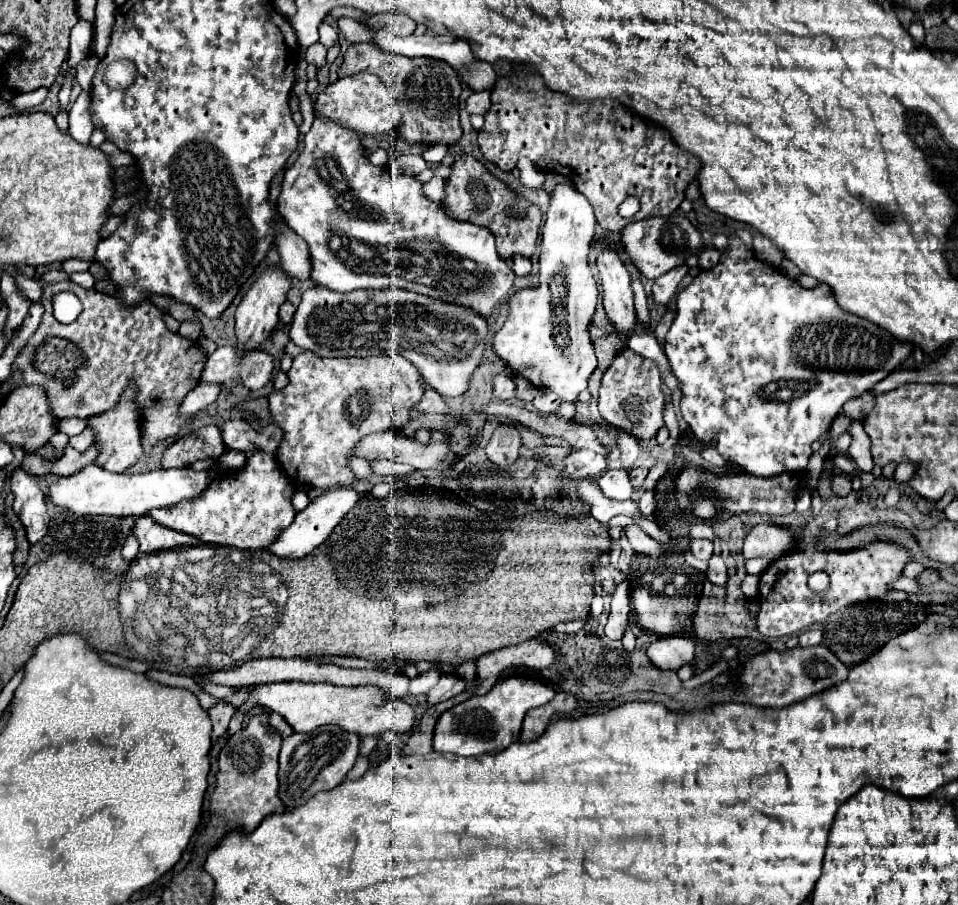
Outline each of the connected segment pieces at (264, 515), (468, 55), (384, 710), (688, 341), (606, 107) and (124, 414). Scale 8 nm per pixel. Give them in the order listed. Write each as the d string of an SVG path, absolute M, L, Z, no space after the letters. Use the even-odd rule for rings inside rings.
M255 452L247 458L247 464L239 472L215 480L213 488L209 488L201 500L179 504L177 508L157 508L149 512L149 516L161 526L197 536L209 544L239 550L261 550L293 522L295 512L289 506L289 496L293 492L295 488L289 484L289 480L285 480L281 468L275 462L275 456Z
M373 28L375 30L375 44L389 52L405 54L405 56L429 56L437 60L445 60L449 66L453 66L457 72L469 68L477 58L471 52L471 46L467 40L461 40L457 36L407 36L407 38L393 38L391 32L385 28Z
M275 682L255 686L249 700L241 706L249 710L253 704L261 704L267 710L281 714L295 732L311 732L317 726L335 724L347 732L383 734L383 732L408 732L415 723L415 711L405 700L389 698L377 686L335 686L335 684L301 684L301 682Z
M737 236L729 238L717 266L703 270L677 294L677 316L665 340L673 374L683 384L681 412L693 434L715 446L725 462L765 478L805 470L811 444L829 432L843 404L887 378L911 350L911 344L895 340L873 322L843 312L831 286L803 288L779 268L757 260Z
M513 66L513 68L515 68L515 76L501 76L501 78L497 78L497 82L495 82L493 88L491 88L491 110L489 110L489 114L485 116L485 126L483 126L483 130L479 130L479 150L483 152L485 160L495 162L495 164L497 164L499 168L503 168L503 170L513 170L513 168L517 166L519 156L527 156L527 158L529 158L531 162L535 162L543 172L555 172L555 174L567 176L567 178L573 182L573 186L589 198L589 202L591 202L591 206L593 206L593 210L595 210L597 224L601 224L601 228L605 228L605 230L615 230L615 232L619 232L619 230L623 230L627 224L631 224L633 220L645 220L645 218L651 218L651 216L671 216L671 214L679 208L679 204L681 204L683 198L685 198L683 192L685 192L687 184L697 176L699 160L693 158L693 156L689 156L689 154L685 154L685 152L681 152L681 150L669 140L669 134L667 134L665 130L661 130L661 128L653 126L653 124L641 120L639 116L633 116L633 114L631 114L629 110L625 110L625 106L621 106L619 102L599 102L599 100L597 100L597 102L577 102L577 100L569 100L569 96L549 90L549 88L543 84L543 80L541 80L533 70L529 70L529 68L525 68L525 66ZM629 194L633 194L633 196L637 196L637 198L641 200L641 210L639 210L639 212L635 214L635 218L631 218L631 220L629 220L629 218L621 218L621 216L617 214L619 204L621 204Z
M133 380L125 386L125 392L121 392L121 400L117 402L115 408L97 414L89 420L89 426L95 430L95 442L99 442L103 446L101 456L97 458L97 466L105 468L107 472L125 472L127 468L131 468L143 454L141 448L141 436L139 436L139 414L137 414L137 404L135 404L135 396L137 396L137 384L133 384Z

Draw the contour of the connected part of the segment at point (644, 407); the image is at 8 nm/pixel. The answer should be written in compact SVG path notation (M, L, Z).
M625 348L617 354L603 376L603 384L599 390L599 412L605 422L615 424L615 428L627 430L637 438L651 438L663 426L663 412L665 412L665 394L661 372L653 360L635 354L633 350Z

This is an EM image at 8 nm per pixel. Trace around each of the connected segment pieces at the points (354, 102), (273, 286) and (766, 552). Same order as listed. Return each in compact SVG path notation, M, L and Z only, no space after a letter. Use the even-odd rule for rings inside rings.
M353 74L347 78L337 80L335 84L331 84L325 92L321 92L315 100L313 110L325 114L327 118L335 120L337 124L351 128L359 134L367 134L367 136L385 136L385 134L399 134L397 126L401 124L401 108L395 102L395 98L391 98L389 88L385 84L381 84L381 80L377 80L377 76L373 74Z
M269 266L265 272L261 272L261 276L253 282L253 286L245 292L241 304L237 306L235 312L235 332L237 332L237 340L241 342L241 350L257 350L259 344L269 338L269 334L273 332L273 328L279 322L279 306L287 300L289 290L291 290L291 276L281 270L279 266Z
M771 522L757 524L744 540L742 554L745 560L762 558L772 561L793 546L793 534Z

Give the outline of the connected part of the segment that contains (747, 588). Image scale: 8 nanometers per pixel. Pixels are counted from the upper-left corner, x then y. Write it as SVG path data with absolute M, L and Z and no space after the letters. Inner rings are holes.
M749 575L744 578L744 595L748 598L754 597L759 593L759 577Z

